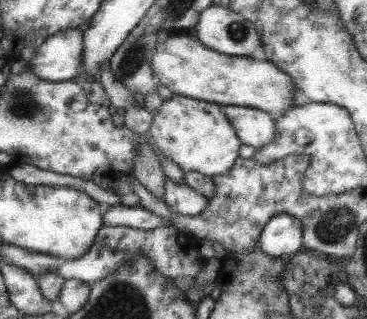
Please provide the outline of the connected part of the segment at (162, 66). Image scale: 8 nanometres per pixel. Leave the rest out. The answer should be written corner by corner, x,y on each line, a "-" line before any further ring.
170,34
164,42
156,42
150,57
153,77
158,84
169,88
173,94
179,94
186,98
194,98
225,106
239,106
257,108
266,112
283,110
294,107
294,94
297,91
295,82
291,76
282,72
270,61
258,62
246,56
230,56
216,52
204,46
198,39
188,35

